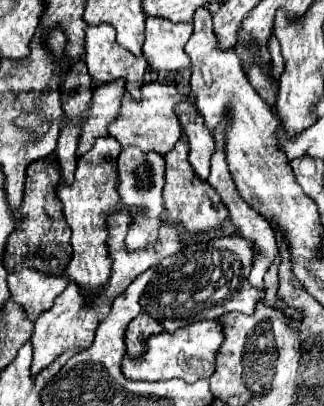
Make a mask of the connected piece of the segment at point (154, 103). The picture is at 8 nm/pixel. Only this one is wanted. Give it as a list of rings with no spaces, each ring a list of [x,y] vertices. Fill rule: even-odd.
[[[146,84],[146,92],[140,102],[136,102],[128,92],[124,92],[120,114],[116,116],[116,122],[110,126],[110,134],[122,144],[122,146],[136,146],[144,152],[158,152],[166,154],[172,150],[172,146],[178,142],[182,134],[182,126],[178,122],[178,116],[174,114],[174,106],[178,102],[188,102],[190,98],[180,94],[176,86],[172,84]]]

